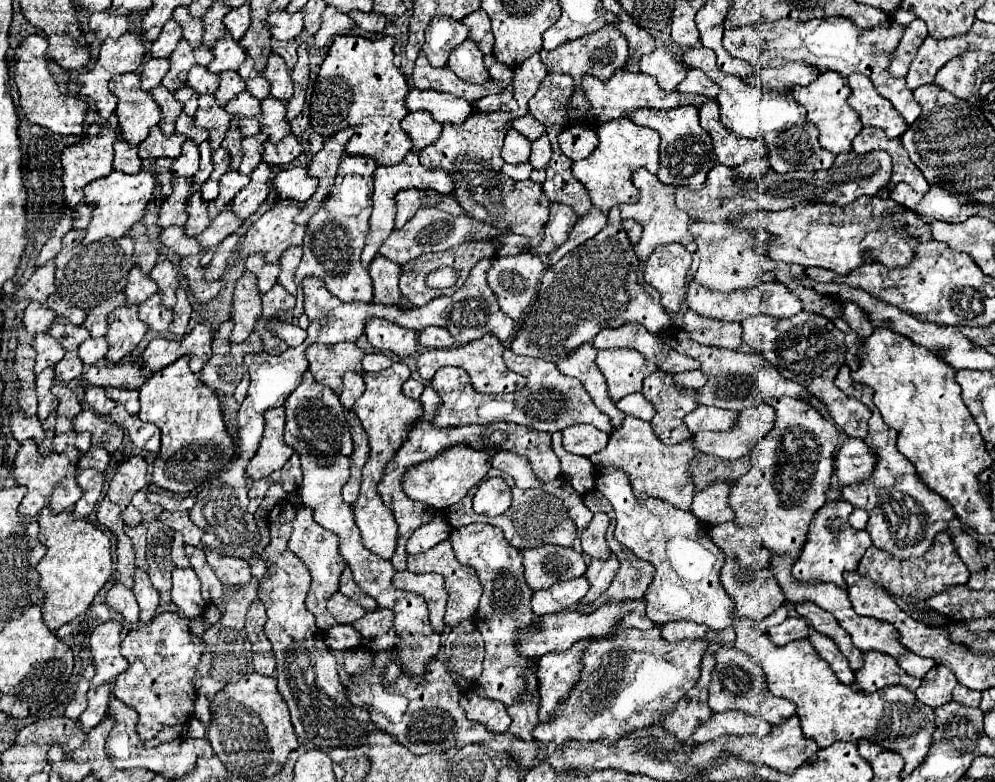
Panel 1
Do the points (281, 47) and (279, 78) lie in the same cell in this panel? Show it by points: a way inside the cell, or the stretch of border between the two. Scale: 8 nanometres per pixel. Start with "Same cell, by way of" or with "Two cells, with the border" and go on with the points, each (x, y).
Two cells, with the border (273, 53), (278, 53), (278, 55), (281, 55), (284, 58), (284, 61), (286, 62), (288, 69), (291, 70)

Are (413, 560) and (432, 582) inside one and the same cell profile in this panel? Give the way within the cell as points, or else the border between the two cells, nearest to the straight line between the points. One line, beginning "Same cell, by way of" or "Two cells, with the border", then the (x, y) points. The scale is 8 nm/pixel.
Two cells, with the border (407, 570), (412, 573), (419, 573), (421, 570), (424, 570), (442, 575), (448, 592), (444, 615), (444, 621), (447, 626)

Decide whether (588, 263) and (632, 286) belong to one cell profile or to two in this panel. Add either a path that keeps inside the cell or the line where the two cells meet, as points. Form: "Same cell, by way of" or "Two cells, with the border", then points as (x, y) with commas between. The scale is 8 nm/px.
Same cell, by way of (610, 273)

